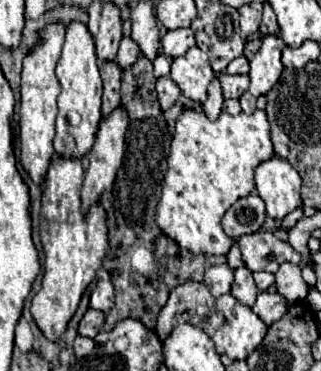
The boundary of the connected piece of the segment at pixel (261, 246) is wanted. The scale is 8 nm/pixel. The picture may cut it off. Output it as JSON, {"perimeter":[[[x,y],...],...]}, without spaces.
{"perimeter":[[[255,232],[249,236],[239,238],[243,262],[251,272],[265,270],[265,272],[277,272],[277,268],[283,262],[291,264],[303,264],[301,254],[289,244],[273,236],[271,232]]]}

